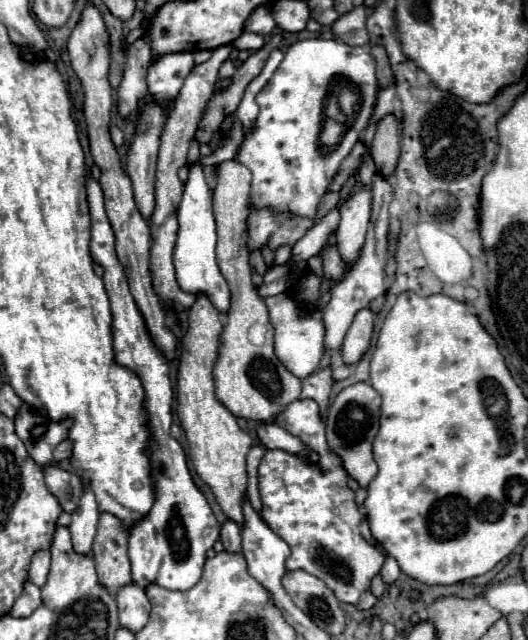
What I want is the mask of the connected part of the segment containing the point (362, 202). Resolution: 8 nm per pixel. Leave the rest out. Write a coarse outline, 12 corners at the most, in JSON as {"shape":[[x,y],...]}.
{"shape":[[371,192],[341,202],[335,232],[345,266],[359,260],[371,218]]}

